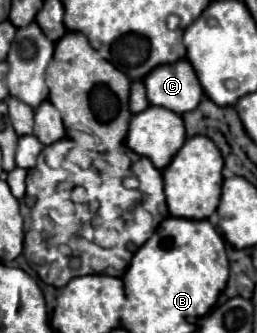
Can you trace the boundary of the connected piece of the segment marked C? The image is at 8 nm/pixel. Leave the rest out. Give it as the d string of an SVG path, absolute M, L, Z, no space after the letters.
M183 58L175 64L157 66L145 76L147 98L153 106L167 108L175 114L185 114L197 108L203 90L193 66Z

